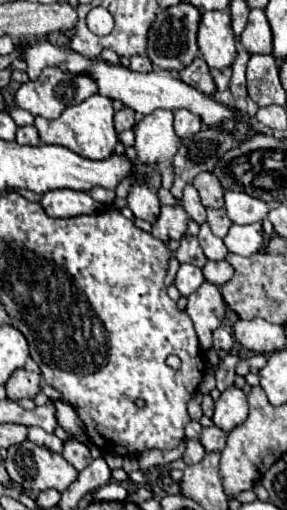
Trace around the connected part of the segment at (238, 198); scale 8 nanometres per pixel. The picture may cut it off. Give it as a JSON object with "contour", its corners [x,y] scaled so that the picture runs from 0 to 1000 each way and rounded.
{"contour":[[[787,373],[787,416],[815,439],[878,439],[913,435],[934,424],[941,400],[871,380]]]}

